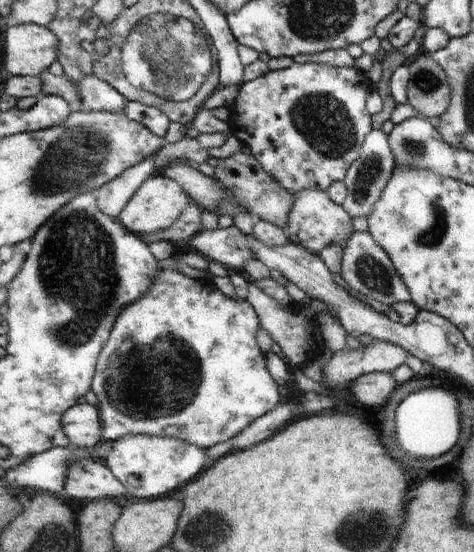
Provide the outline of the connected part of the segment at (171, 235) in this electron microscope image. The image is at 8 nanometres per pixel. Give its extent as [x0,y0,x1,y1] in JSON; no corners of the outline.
[143,202,203,244]

